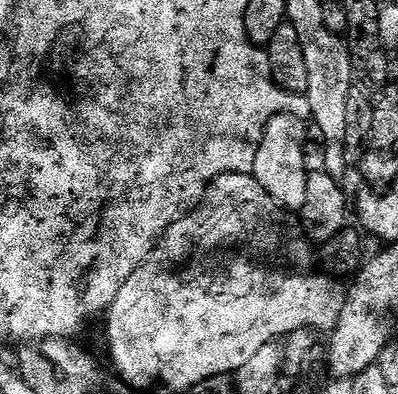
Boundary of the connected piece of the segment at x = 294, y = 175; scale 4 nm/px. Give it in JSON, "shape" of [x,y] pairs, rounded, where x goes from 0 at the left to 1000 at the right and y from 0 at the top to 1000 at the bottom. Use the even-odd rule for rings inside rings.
{"shape":[[[706,284],[678,299],[663,325],[663,345],[653,353],[653,378],[638,401],[631,444],[698,513],[726,538],[744,543],[769,513],[769,462],[779,444],[764,419],[764,358],[774,350],[766,307],[756,297],[734,292],[731,284]]]}

